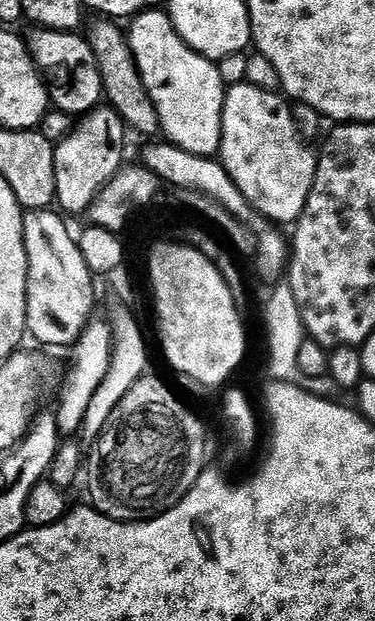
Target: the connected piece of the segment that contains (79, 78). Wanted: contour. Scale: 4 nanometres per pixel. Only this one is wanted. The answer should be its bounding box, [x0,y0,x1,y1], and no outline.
[27,28,104,117]

